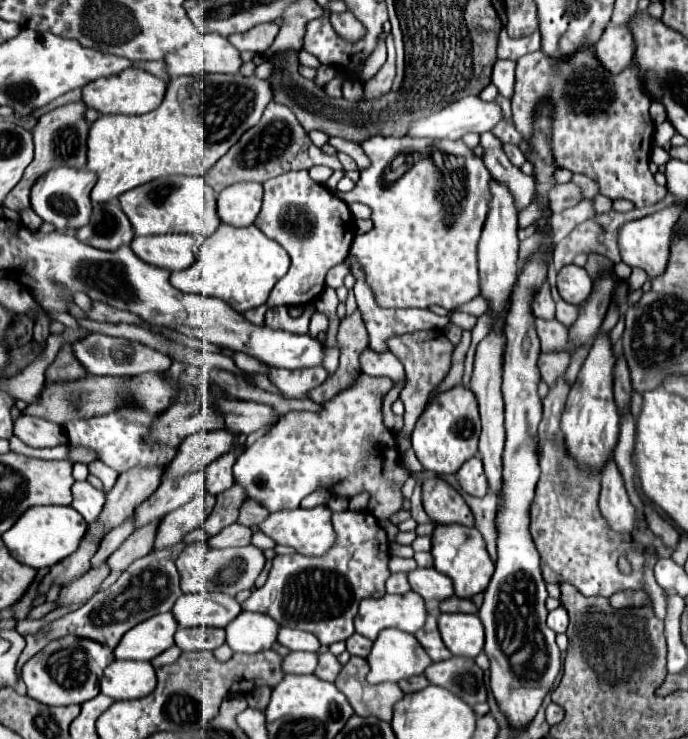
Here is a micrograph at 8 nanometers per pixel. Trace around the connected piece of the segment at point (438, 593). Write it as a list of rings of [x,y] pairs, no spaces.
[[[436,568],[410,570],[408,582],[410,582],[412,590],[418,592],[426,602],[440,602],[454,594],[450,578],[442,572],[438,572]]]

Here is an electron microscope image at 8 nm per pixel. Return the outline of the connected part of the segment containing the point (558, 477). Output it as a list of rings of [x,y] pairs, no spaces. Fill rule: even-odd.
[[[564,374],[550,386],[548,396],[544,398],[544,416],[538,426],[538,458],[540,458],[540,480],[536,486],[536,496],[530,506],[530,534],[542,558],[542,576],[546,582],[560,584],[568,580],[574,584],[584,596],[610,596],[614,590],[626,590],[634,586],[642,586],[642,554],[632,552],[630,542],[610,526],[602,518],[598,510],[598,478],[578,478],[578,470],[574,470],[574,462],[566,458],[564,438],[560,432],[560,414],[564,410],[564,402],[568,398],[570,384]],[[618,554],[626,554],[632,572],[622,574],[618,570]]]

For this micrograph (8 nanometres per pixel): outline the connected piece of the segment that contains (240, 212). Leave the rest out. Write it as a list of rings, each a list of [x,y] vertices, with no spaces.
[[[238,182],[228,186],[218,194],[218,216],[230,226],[256,226],[254,220],[262,206],[262,184],[258,182]]]

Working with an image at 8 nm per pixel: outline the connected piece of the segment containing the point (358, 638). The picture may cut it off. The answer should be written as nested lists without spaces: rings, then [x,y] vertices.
[[[352,634],[348,640],[346,640],[346,646],[348,646],[348,652],[352,656],[362,656],[366,658],[372,650],[372,640],[370,638],[364,638],[362,634]]]

